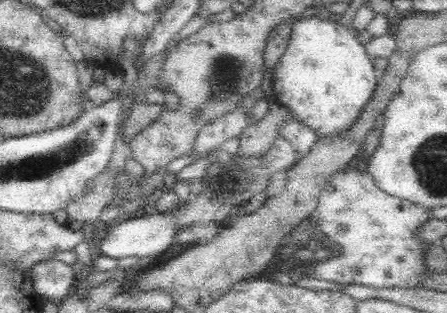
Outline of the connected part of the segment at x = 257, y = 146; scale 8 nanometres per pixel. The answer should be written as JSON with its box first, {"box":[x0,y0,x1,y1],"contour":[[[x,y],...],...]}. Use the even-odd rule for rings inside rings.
{"box":[240,100,287,153],"contour":[[[274,100],[269,103],[268,114],[259,122],[253,123],[240,135],[240,153],[260,153],[277,138],[276,125],[287,114],[285,108],[280,107]]]}

